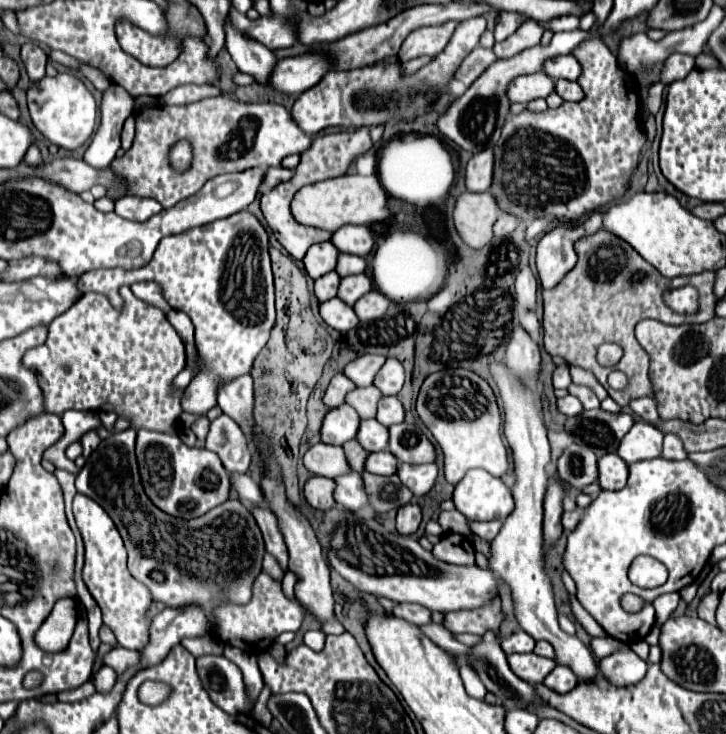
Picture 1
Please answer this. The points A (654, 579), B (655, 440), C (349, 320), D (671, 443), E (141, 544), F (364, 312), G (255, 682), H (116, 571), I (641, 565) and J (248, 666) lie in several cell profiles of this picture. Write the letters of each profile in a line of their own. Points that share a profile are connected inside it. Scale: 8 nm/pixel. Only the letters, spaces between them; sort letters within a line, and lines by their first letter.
A I
B
C
D
E
F
G J
H

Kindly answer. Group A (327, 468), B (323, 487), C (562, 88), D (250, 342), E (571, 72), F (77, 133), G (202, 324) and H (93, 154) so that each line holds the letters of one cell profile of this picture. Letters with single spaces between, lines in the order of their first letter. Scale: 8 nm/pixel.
A
B
C
D G
E
F
H

